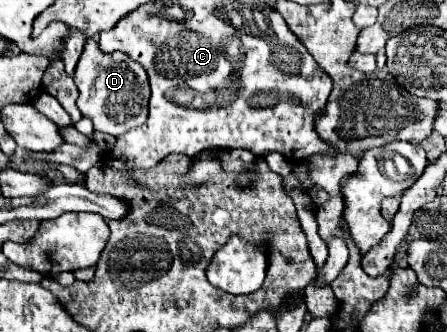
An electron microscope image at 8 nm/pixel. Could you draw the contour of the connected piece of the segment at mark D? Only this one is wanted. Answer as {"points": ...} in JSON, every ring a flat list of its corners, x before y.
{"points":[[89,37,85,43,85,51,73,73,73,79,79,89,77,107,81,109,83,117,89,117,93,121,95,131,119,137,121,133,145,123,151,97,149,77,147,71,127,53,103,53,99,49,99,43]]}

